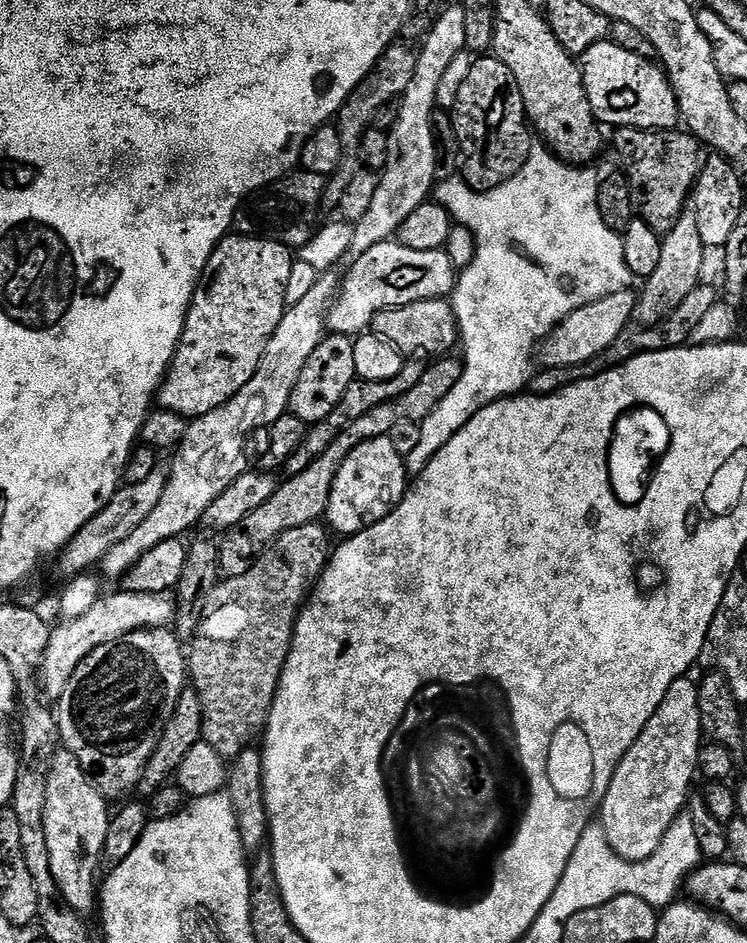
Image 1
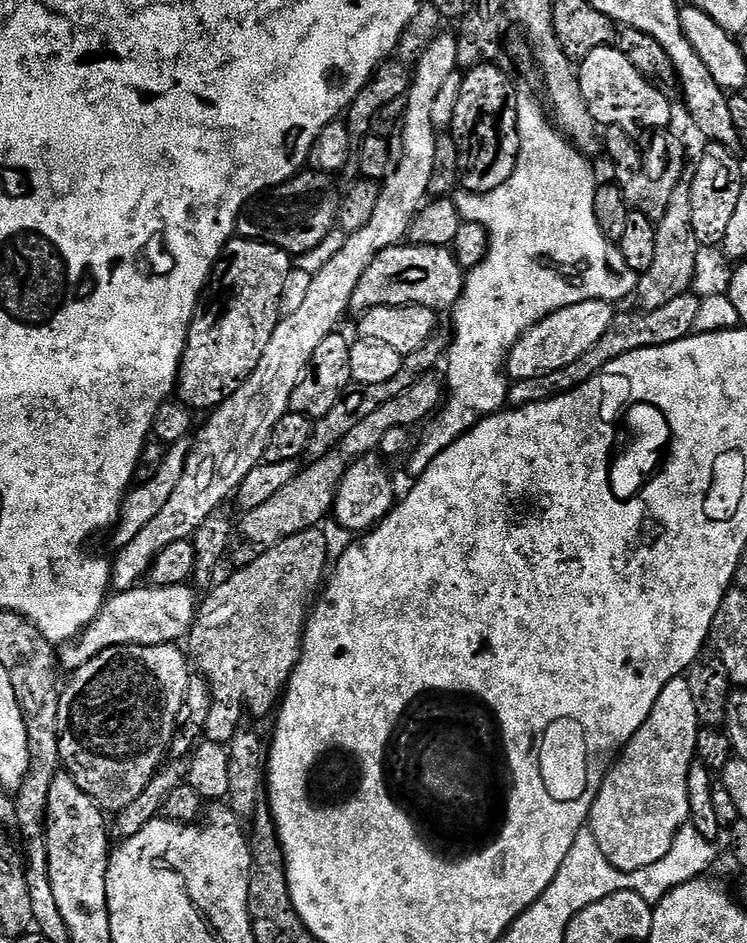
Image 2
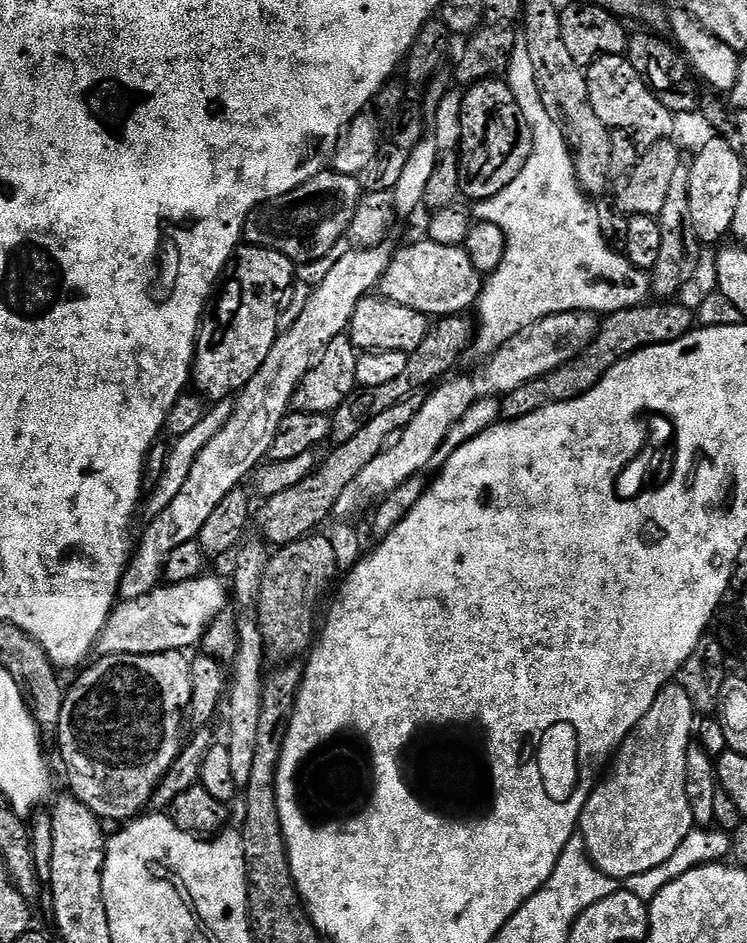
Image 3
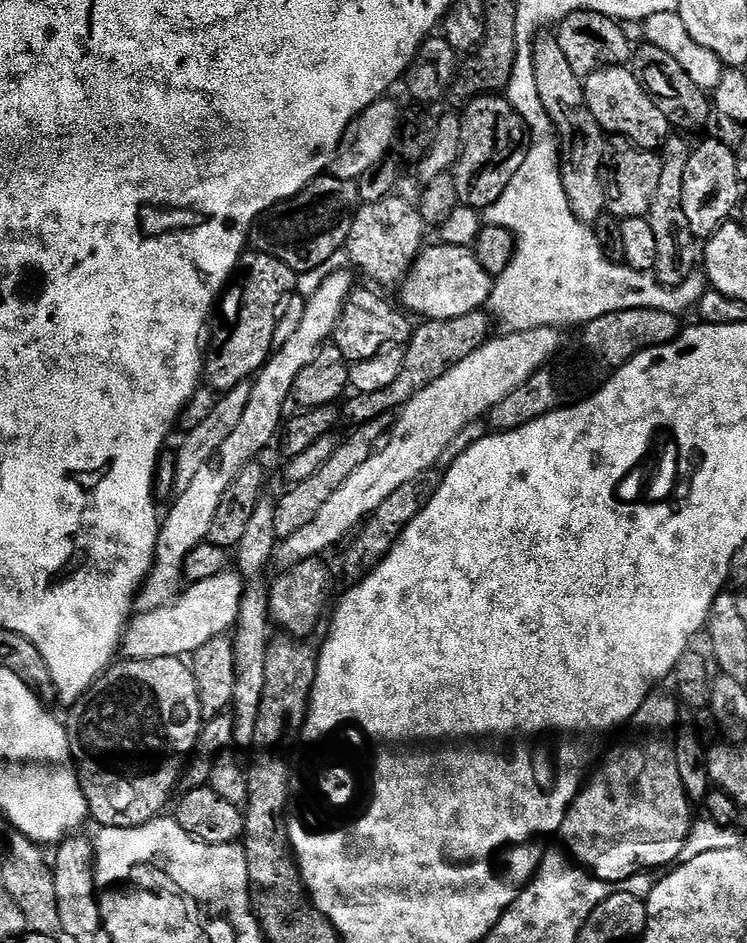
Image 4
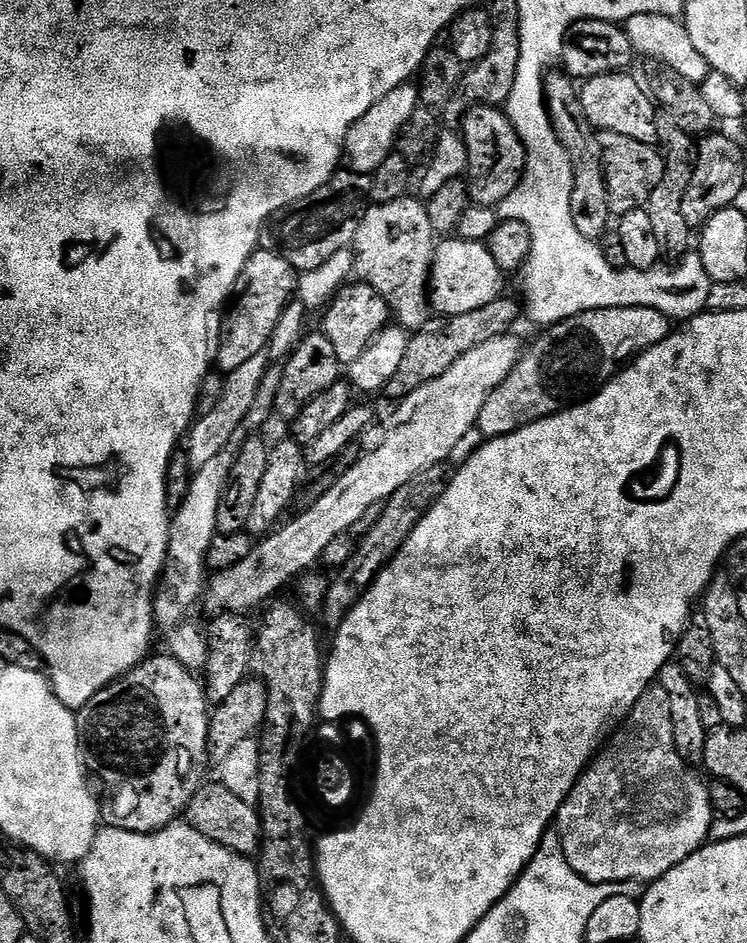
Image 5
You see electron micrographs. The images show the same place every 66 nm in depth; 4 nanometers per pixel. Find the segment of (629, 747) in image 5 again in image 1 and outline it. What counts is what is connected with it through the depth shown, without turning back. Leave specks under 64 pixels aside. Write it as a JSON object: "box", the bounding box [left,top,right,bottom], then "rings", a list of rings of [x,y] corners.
{"box":[598,678,702,860],"rings":[[[681,678],[675,680],[666,690],[666,698],[662,698],[662,706],[654,710],[654,718],[646,722],[642,734],[626,750],[626,754],[618,762],[614,770],[614,778],[604,795],[598,809],[598,823],[603,828],[610,846],[623,860],[645,860],[658,850],[668,827],[676,821],[677,816],[685,811],[693,791],[692,779],[697,779],[696,763],[698,750],[702,743],[700,715],[698,714],[698,690],[695,679]]]}

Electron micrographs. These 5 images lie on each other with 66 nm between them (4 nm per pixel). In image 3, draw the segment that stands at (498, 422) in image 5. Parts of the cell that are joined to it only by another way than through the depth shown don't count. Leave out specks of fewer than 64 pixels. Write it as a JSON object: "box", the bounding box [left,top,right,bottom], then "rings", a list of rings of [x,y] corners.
{"box":[500,302,693,420],"rings":[[[648,302],[639,308],[608,312],[599,321],[596,336],[590,346],[586,346],[586,350],[582,350],[558,370],[547,372],[542,378],[531,380],[526,386],[518,386],[518,390],[507,393],[500,400],[501,417],[504,420],[517,420],[539,408],[558,402],[570,402],[589,392],[619,360],[625,360],[641,348],[649,348],[655,344],[673,344],[687,332],[693,331],[693,309],[672,303],[676,302]]]}

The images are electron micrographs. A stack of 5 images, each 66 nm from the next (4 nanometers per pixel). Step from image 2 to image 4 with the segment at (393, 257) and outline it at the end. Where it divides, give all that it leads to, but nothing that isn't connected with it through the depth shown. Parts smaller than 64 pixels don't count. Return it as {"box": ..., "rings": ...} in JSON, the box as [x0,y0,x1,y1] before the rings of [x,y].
{"box":[399,242,494,320],"rings":[[[439,242],[433,244],[433,248],[428,246],[421,251],[399,285],[399,303],[409,313],[417,317],[420,315],[424,320],[462,318],[462,314],[481,311],[492,297],[494,277],[480,263],[472,248],[459,248]]]}

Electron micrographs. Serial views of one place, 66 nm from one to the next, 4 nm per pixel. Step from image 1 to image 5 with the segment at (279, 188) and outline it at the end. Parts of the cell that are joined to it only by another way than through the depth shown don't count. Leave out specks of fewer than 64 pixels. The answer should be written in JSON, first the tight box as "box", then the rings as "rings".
{"box":[263,171,369,273],"rings":[[[337,171],[330,178],[330,182],[326,182],[326,186],[273,214],[264,226],[263,243],[271,251],[286,258],[286,262],[290,262],[290,266],[294,266],[297,273],[318,270],[322,262],[330,262],[330,258],[334,258],[338,250],[349,247],[356,239],[358,226],[369,203],[368,182],[369,177],[359,176],[357,172]]]}

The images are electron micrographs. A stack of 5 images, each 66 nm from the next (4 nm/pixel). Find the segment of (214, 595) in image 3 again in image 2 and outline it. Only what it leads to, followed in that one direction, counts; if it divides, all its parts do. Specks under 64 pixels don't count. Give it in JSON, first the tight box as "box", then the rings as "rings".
{"box":[58,584,198,674],"rings":[[[188,584],[165,588],[144,587],[137,586],[128,592],[109,595],[100,608],[100,613],[88,624],[87,628],[75,640],[63,645],[58,656],[58,664],[65,673],[71,674],[76,669],[86,666],[90,658],[94,658],[107,648],[127,644],[138,646],[176,644],[191,633],[198,611],[198,596],[196,600],[197,593]]]}

